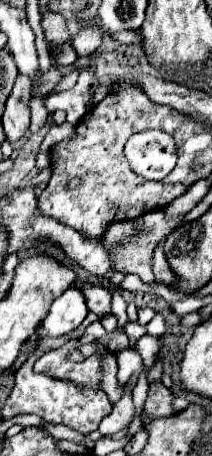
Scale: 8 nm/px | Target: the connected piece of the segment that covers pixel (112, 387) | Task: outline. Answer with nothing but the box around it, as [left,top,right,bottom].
[102,352,124,398]

